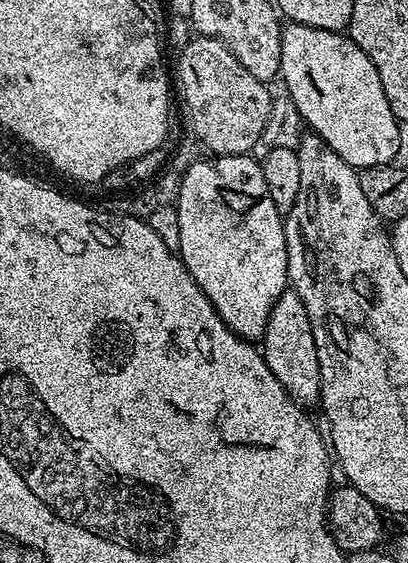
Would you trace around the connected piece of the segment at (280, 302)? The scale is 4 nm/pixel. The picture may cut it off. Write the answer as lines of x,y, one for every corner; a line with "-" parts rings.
286,291
271,307
265,334
259,339
259,348
265,357
271,375
283,383
287,395
302,407
316,406
321,399
319,355
315,355
315,335
311,331
311,319
307,319
307,307
296,291

